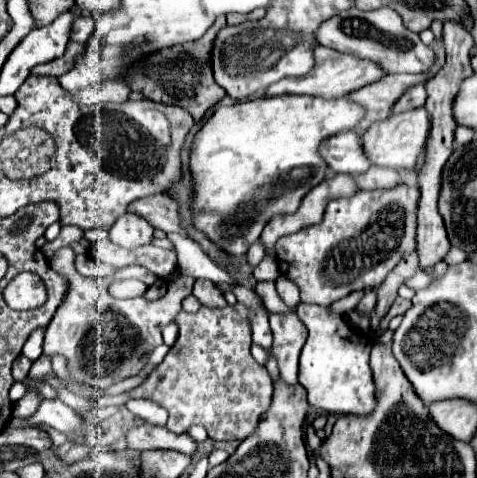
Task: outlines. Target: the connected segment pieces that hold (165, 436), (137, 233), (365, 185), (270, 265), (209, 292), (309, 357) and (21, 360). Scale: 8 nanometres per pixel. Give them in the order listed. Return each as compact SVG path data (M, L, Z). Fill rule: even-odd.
M139 425L127 433L127 441L131 449L137 451L151 451L151 449L165 449L165 451L179 451L189 457L197 453L197 443L189 433L175 435L165 427L151 427Z
M127 211L109 229L109 239L125 249L135 249L139 245L147 245L153 239L153 227L137 213Z
M373 165L367 173L355 175L355 183L359 189L381 189L381 187L393 187L401 183L401 177L397 175L395 169Z
M265 255L257 265L257 281L275 281L277 277L279 277L279 263L273 257Z
M197 279L193 285L193 295L201 301L201 305L213 305L213 307L227 307L227 301L223 293L217 289L217 285L209 279Z
M297 305L297 315L309 329L309 337L301 349L299 357L299 383L307 389L307 399L311 407L323 409L327 413L339 413L339 415L369 415L375 411L377 397L375 397L375 381L373 371L369 367L369 351L371 343L365 339L363 331L351 327L347 319L339 313L333 313L331 307L321 305Z
M19 355L12 365L12 375L15 381L23 381L27 377L31 366L32 361L23 355Z

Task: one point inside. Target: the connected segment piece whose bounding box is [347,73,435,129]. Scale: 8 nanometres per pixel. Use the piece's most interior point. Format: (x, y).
(378, 98)

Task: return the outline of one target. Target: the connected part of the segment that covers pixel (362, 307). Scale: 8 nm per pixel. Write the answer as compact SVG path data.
M365 291L363 299L361 299L361 301L359 301L359 305L355 307L355 311L363 313L365 317L369 317L373 309L375 309L375 293L373 293L373 291Z

